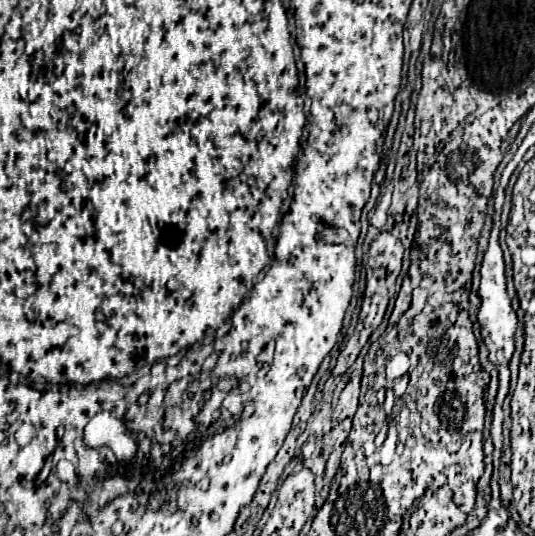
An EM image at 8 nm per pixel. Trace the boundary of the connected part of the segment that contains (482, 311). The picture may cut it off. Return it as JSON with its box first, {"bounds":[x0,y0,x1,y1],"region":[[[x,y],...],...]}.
{"bounds":[478,210,516,444],"region":[[[496,210],[494,214],[494,226],[492,226],[492,232],[490,232],[490,244],[488,244],[488,250],[484,254],[484,260],[482,260],[482,270],[480,270],[480,288],[478,288],[478,296],[480,296],[480,308],[478,308],[478,324],[480,324],[480,336],[488,348],[488,360],[498,368],[498,380],[500,380],[500,386],[498,386],[498,394],[496,394],[496,404],[494,404],[494,412],[492,412],[492,430],[490,430],[490,436],[492,436],[492,442],[496,444],[502,444],[500,438],[502,438],[502,402],[504,402],[504,396],[508,394],[508,388],[510,388],[510,370],[508,370],[508,362],[512,358],[512,352],[514,352],[514,330],[516,330],[516,312],[512,310],[510,306],[510,300],[508,300],[508,294],[506,294],[506,276],[504,276],[504,260],[502,260],[502,250],[498,246],[498,216],[500,216],[500,210]]]}

